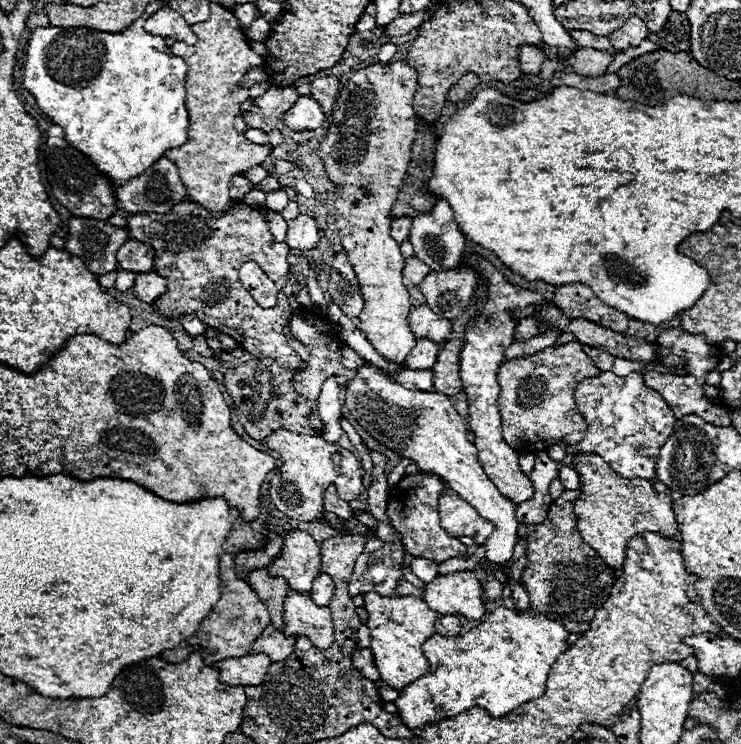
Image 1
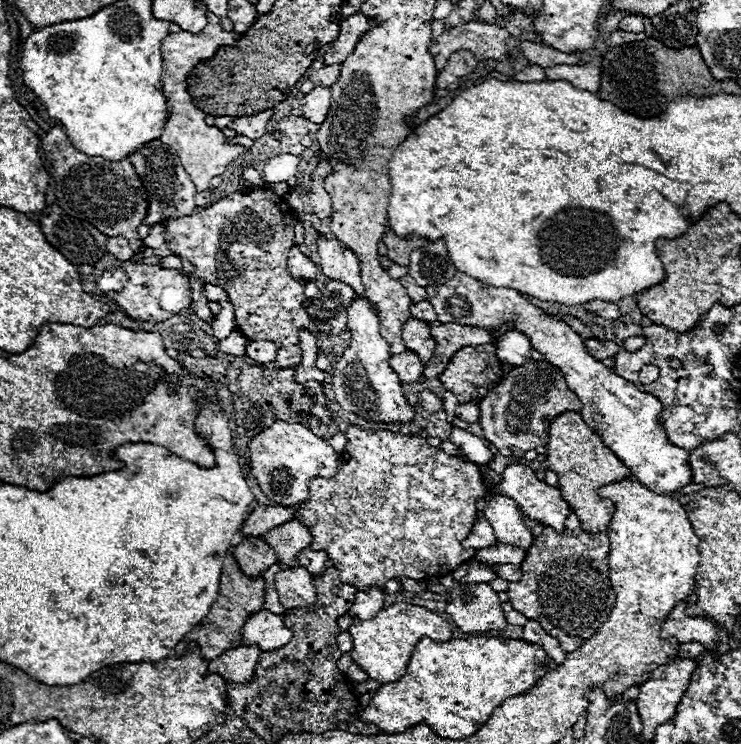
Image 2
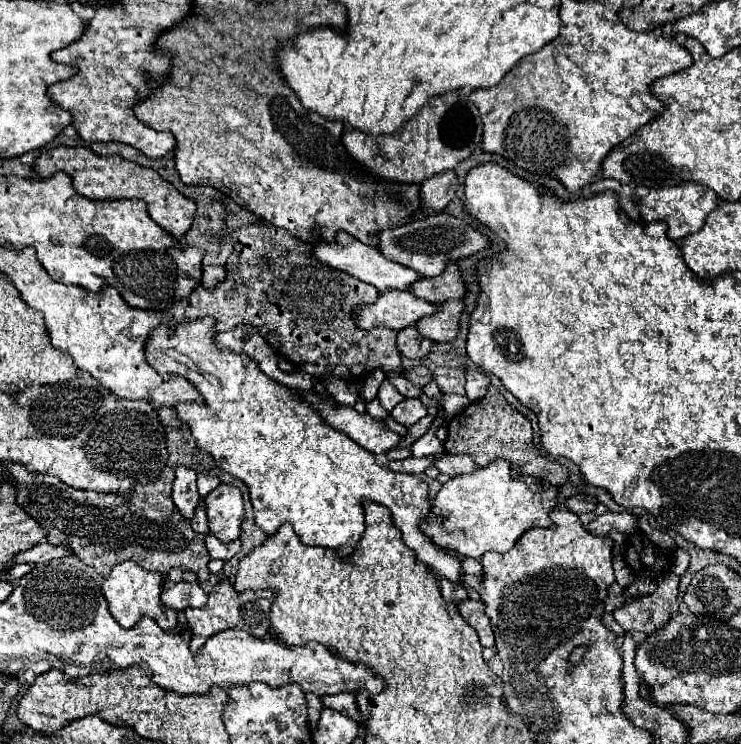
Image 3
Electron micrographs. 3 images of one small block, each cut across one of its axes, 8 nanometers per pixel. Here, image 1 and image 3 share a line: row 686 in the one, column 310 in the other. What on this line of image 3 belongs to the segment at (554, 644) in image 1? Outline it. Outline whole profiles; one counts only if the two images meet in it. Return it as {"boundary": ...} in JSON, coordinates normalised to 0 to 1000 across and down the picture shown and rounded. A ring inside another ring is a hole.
{"boundary":[[[267,427],[248,435],[238,435],[235,444],[227,435],[219,435],[202,444],[194,473],[200,489],[219,508],[240,503],[259,513],[259,519],[273,530],[273,543],[243,540],[235,546],[235,551],[265,589],[265,602],[283,610],[289,616],[289,624],[300,634],[324,642],[335,653],[343,702],[359,718],[370,718],[375,707],[389,702],[397,707],[399,718],[410,731],[443,734],[462,747],[472,747],[491,715],[491,683],[486,675],[505,672],[526,683],[532,707],[543,715],[548,734],[559,739],[567,755],[575,755],[591,777],[621,782],[621,753],[605,745],[599,737],[588,734],[564,707],[570,699],[578,696],[578,691],[583,691],[578,651],[559,637],[537,637],[518,626],[510,626],[505,610],[483,599],[459,578],[451,578],[448,573],[435,567],[432,556],[416,540],[397,532],[389,519],[381,519],[364,505],[359,505],[351,492],[332,476],[294,465],[291,449],[294,446],[289,444],[289,427]]]}

